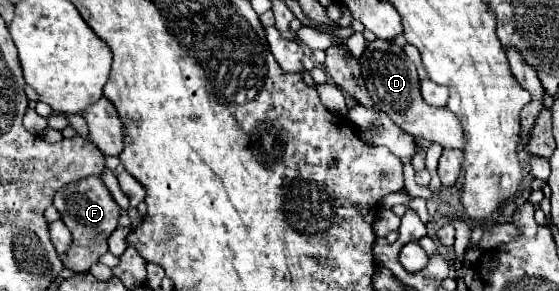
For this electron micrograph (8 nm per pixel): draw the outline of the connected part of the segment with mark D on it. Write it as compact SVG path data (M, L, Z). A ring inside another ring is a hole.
M375 40L369 42L363 56L359 58L361 74L367 84L367 90L379 110L385 110L387 116L407 134L425 138L429 142L437 142L443 148L465 148L465 136L461 130L461 122L457 122L457 116L451 114L447 108L433 108L429 106L421 92L419 92L419 76L415 70L415 64L407 58L403 48L389 44L387 40Z

